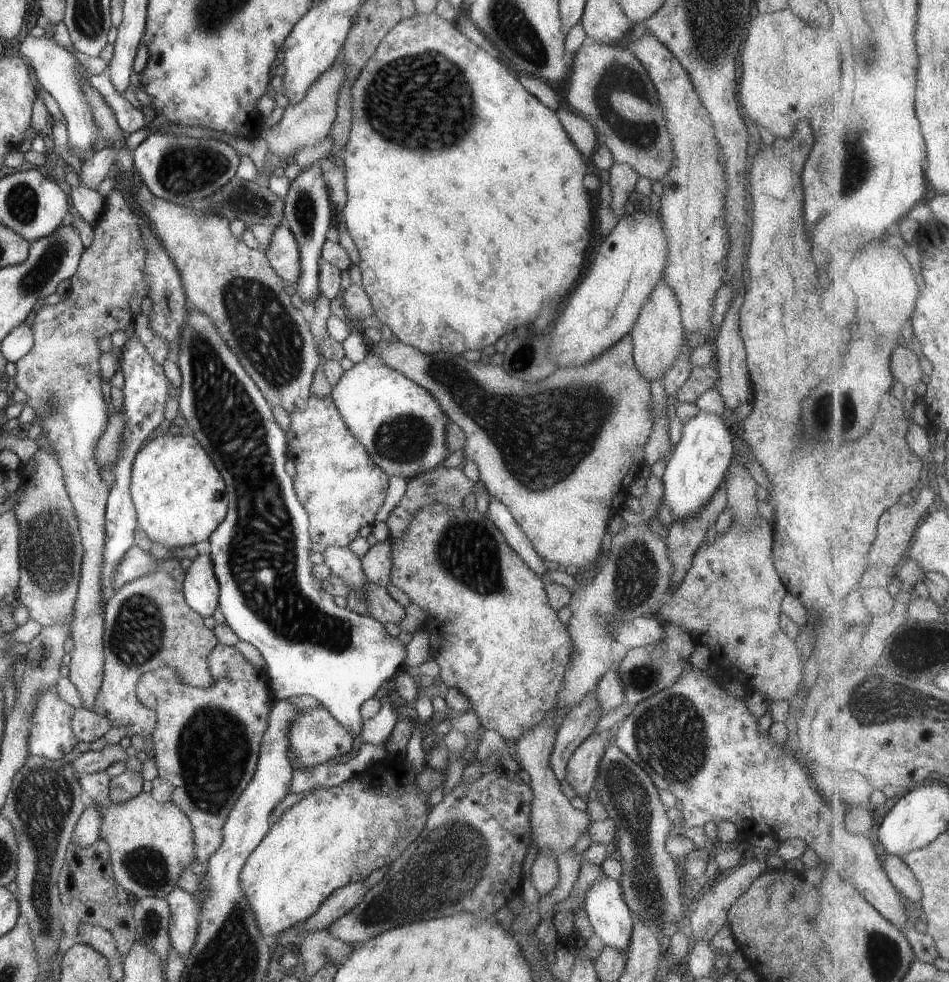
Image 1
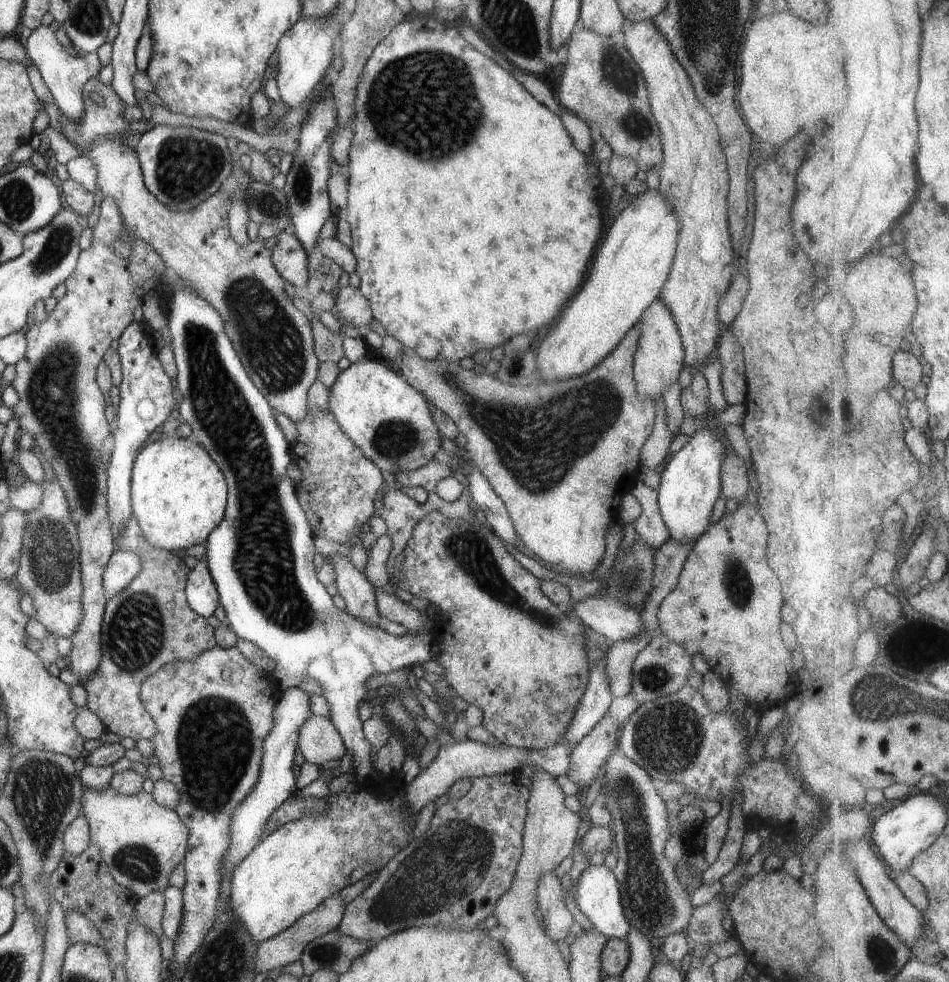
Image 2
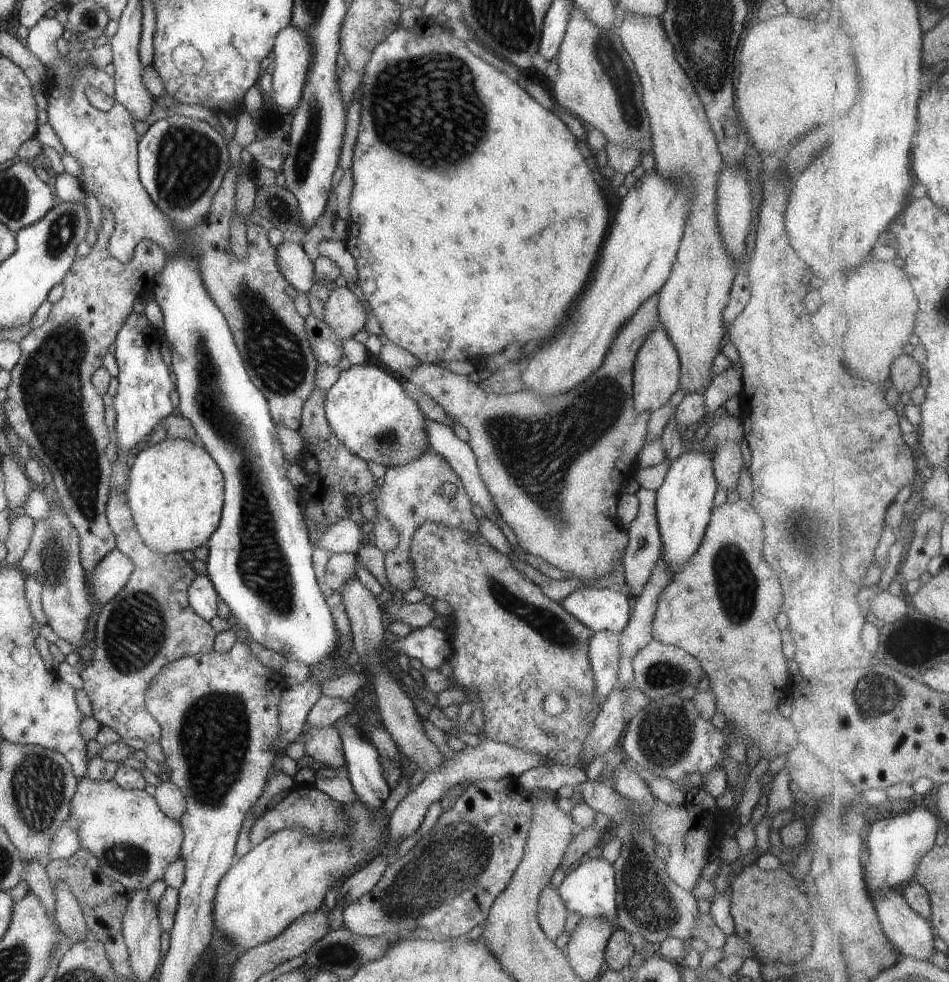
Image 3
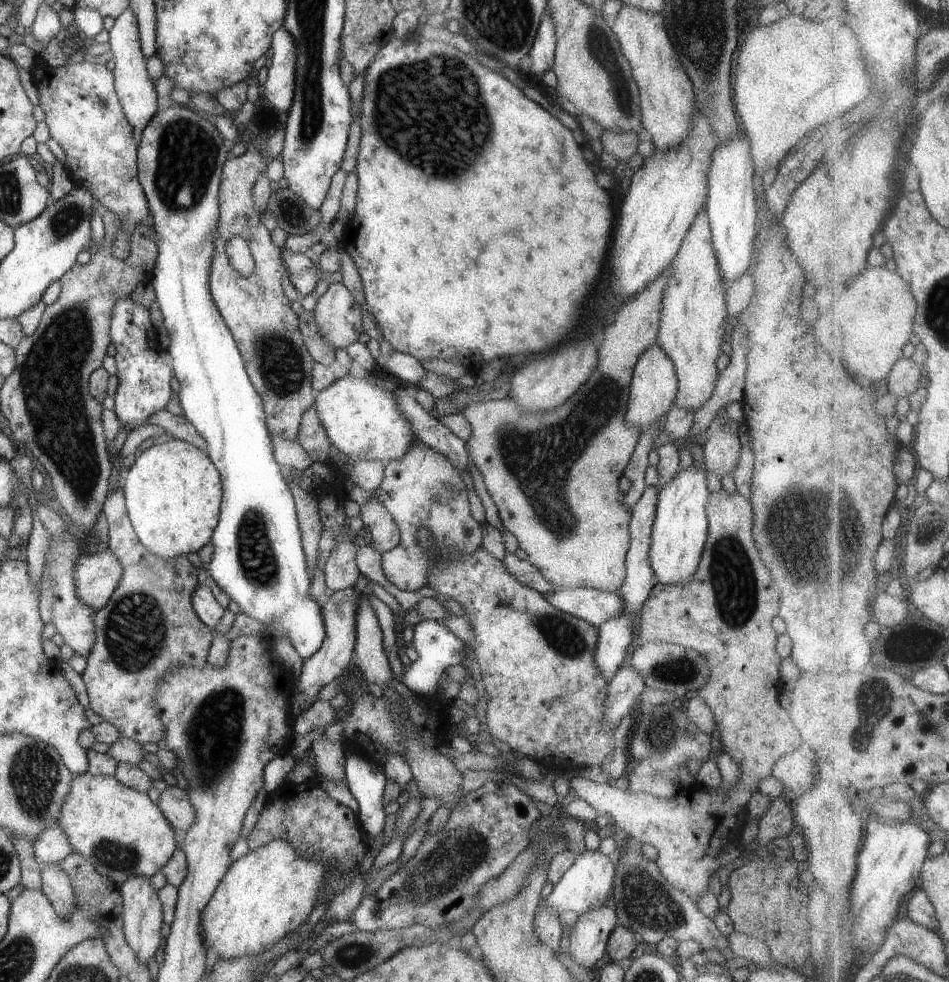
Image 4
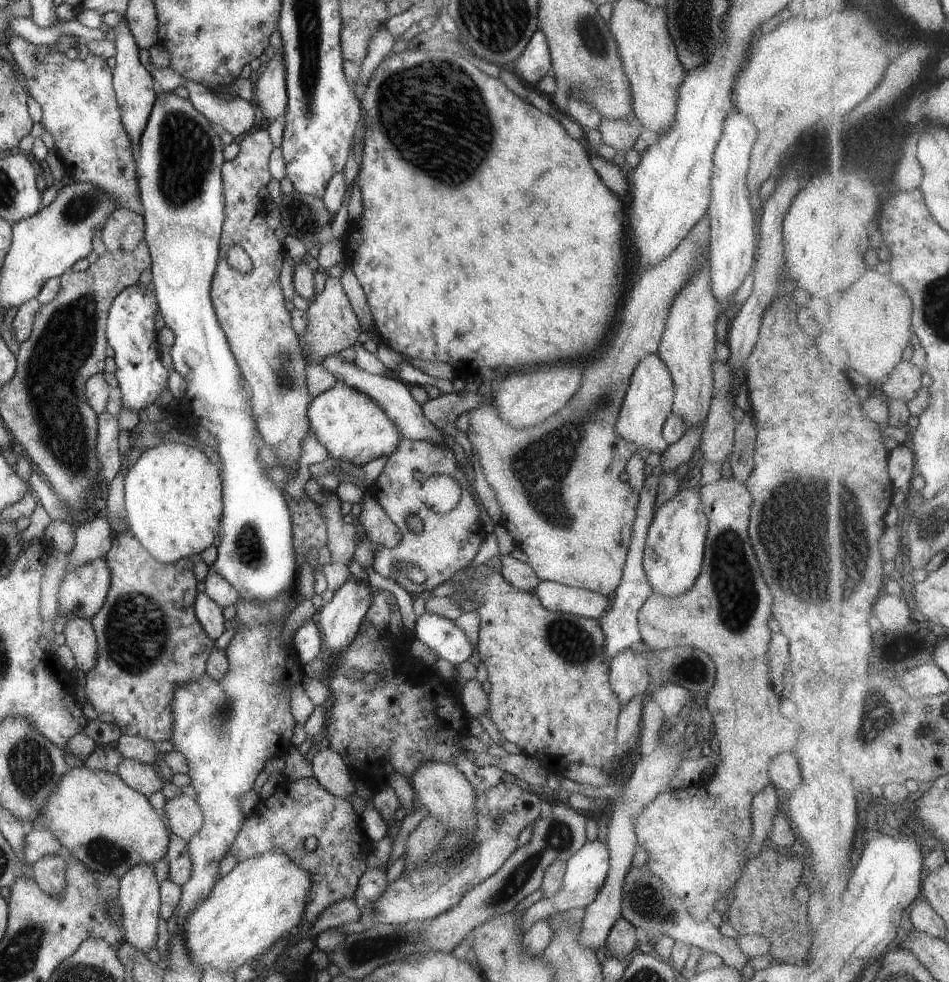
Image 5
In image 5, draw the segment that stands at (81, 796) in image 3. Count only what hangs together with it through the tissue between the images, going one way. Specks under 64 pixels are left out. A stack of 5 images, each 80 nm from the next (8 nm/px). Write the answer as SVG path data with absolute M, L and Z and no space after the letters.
M84 764L70 768L60 776L57 786L49 793L42 811L36 816L33 827L49 831L66 856L79 861L90 871L117 878L124 875L135 863L153 866L161 855L166 854L170 839L163 816L149 805L146 796L129 788L116 772L94 771Z

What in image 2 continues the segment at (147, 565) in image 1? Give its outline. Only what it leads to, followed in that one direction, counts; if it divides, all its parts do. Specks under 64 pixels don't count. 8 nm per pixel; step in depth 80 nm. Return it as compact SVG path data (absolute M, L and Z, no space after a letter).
M114 550L107 559L101 575L101 584L107 598L117 594L139 572L141 556L131 551Z

